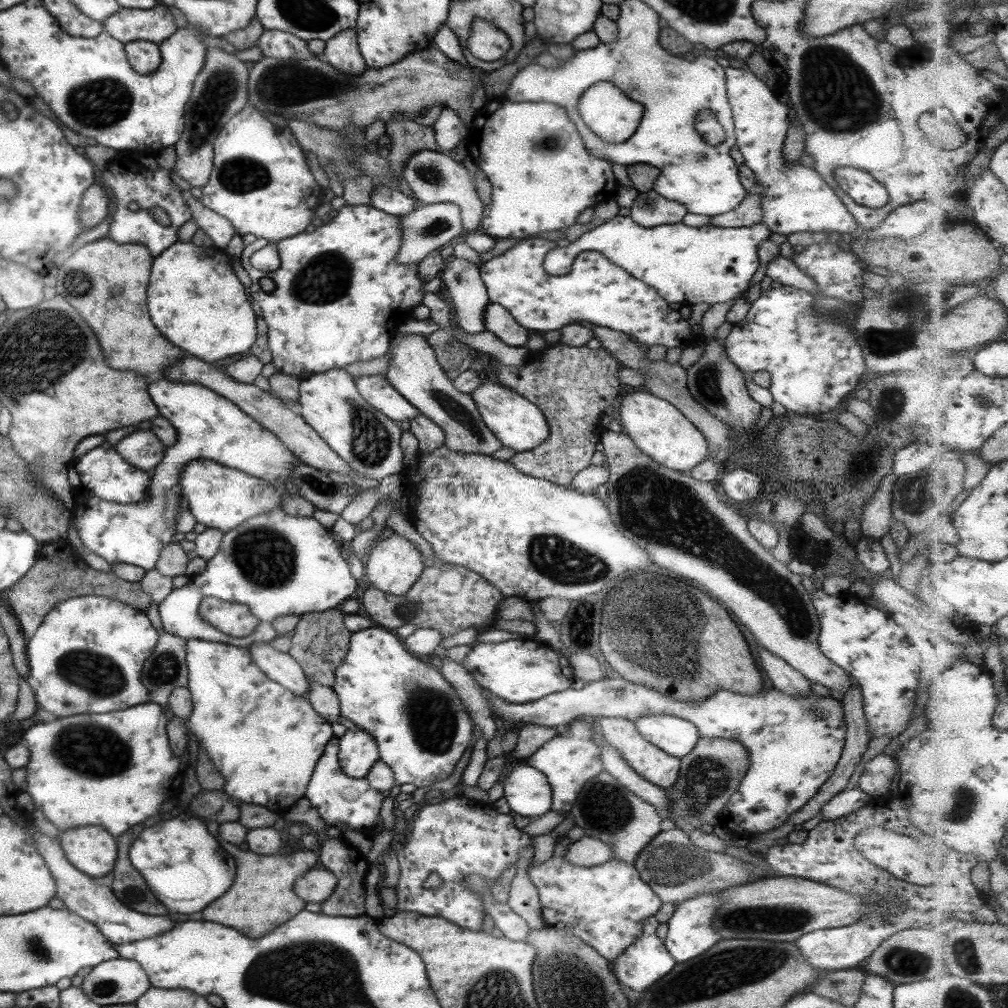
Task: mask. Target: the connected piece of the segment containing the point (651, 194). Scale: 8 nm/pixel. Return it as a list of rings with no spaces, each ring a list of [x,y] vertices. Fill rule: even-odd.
[[[653,189],[638,193],[629,208],[631,220],[643,228],[681,223],[684,214],[687,209],[681,203],[665,200]]]

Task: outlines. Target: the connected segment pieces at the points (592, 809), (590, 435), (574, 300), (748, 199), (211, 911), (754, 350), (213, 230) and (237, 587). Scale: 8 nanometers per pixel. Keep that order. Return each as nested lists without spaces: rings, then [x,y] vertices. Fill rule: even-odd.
[[[601,771],[583,784],[569,810],[569,816],[575,826],[583,828],[584,836],[608,845],[611,858],[631,865],[643,846],[661,831],[659,828],[661,819],[656,810],[643,802],[641,798],[637,798],[633,792],[619,784],[611,774],[605,771]]]
[[[561,343],[545,344],[539,352],[530,352],[529,359],[520,366],[503,366],[492,360],[495,378],[500,386],[509,388],[528,402],[537,407],[545,417],[549,426],[549,436],[539,446],[525,452],[517,452],[508,460],[508,464],[527,476],[545,479],[562,487],[571,486],[571,479],[581,470],[590,466],[591,455],[595,444],[600,442],[600,436],[605,431],[600,423],[607,406],[619,397],[620,387],[617,380],[617,370],[621,367],[603,348],[590,350],[584,346],[571,347]]]
[[[530,237],[479,266],[479,276],[485,286],[489,302],[503,306],[515,319],[516,324],[537,334],[563,329],[565,326],[578,322],[589,322],[615,332],[623,332],[638,344],[644,344],[647,347],[663,345],[665,348],[683,350],[698,344],[698,339],[690,334],[687,320],[682,319],[678,311],[667,307],[665,300],[657,294],[653,287],[628,275],[597,251],[579,252],[573,258],[571,270],[563,276],[551,276],[545,273],[542,267],[543,256],[547,254],[547,250],[555,248],[556,245],[556,242],[550,240]]]
[[[750,192],[742,201],[729,212],[711,217],[710,223],[721,228],[739,228],[755,223],[761,223],[761,204],[759,194]]]
[[[216,822],[207,824],[208,832],[218,841],[218,843],[235,858],[237,864],[237,876],[233,880],[233,886],[213,904],[203,908],[203,920],[217,922],[229,928],[235,928],[247,938],[259,938],[277,928],[283,922],[291,920],[299,910],[303,910],[303,900],[301,900],[291,890],[291,884],[303,875],[305,870],[313,869],[317,864],[317,856],[312,851],[296,851],[293,856],[257,856],[250,851],[244,852],[232,845],[228,847],[227,842],[219,835],[219,825]]]
[[[783,285],[778,288],[769,288],[764,293],[761,293],[756,300],[750,302],[750,307],[747,308],[747,313],[744,318],[739,320],[736,324],[732,324],[733,334],[728,335],[721,346],[726,353],[726,358],[739,371],[743,372],[744,375],[749,375],[753,372],[759,371],[765,371],[768,373],[770,376],[768,392],[770,393],[772,400],[786,409],[787,413],[807,414],[829,412],[855,388],[855,384],[859,382],[861,375],[866,370],[860,349],[857,348],[853,336],[849,334],[849,329],[843,324],[837,324],[833,318],[837,320],[837,316],[833,316],[833,314],[823,314],[823,312],[819,312],[819,308],[815,310],[815,300],[813,300],[813,296],[807,294],[807,292],[801,290],[801,288],[793,288],[793,286],[787,287]]]
[[[181,190],[181,198],[185,198],[185,204],[188,204],[197,228],[205,232],[216,248],[223,250],[233,234],[236,234],[231,223],[220,214],[205,208],[188,190]]]
[[[277,506],[267,513],[253,516],[230,531],[224,532],[219,550],[206,560],[203,572],[189,577],[189,581],[180,588],[172,589],[164,600],[157,604],[157,612],[162,629],[179,638],[197,638],[197,640],[223,643],[237,648],[248,648],[252,643],[268,643],[275,638],[277,634],[272,624],[281,616],[300,616],[339,608],[351,594],[354,594],[358,582],[351,577],[347,561],[341,557],[339,545],[333,541],[327,528],[313,517],[287,515],[281,510],[281,506]],[[205,597],[217,598],[217,600],[246,607],[257,621],[253,632],[235,640],[235,637],[213,628],[199,617],[201,598]]]

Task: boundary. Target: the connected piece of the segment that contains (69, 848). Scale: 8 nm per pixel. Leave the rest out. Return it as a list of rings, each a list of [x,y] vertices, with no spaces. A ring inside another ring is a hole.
[[[79,826],[57,838],[67,861],[79,872],[90,877],[109,873],[117,856],[115,838],[100,826]]]

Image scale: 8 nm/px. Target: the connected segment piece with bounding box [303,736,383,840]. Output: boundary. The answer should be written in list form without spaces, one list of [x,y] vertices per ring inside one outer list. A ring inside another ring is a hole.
[[[333,736],[323,748],[314,766],[311,778],[305,787],[304,798],[316,810],[327,827],[343,824],[356,832],[361,832],[368,840],[373,839],[375,832],[373,821],[379,815],[383,796],[381,791],[371,788],[365,778],[349,778],[341,772],[338,762],[338,738]]]

